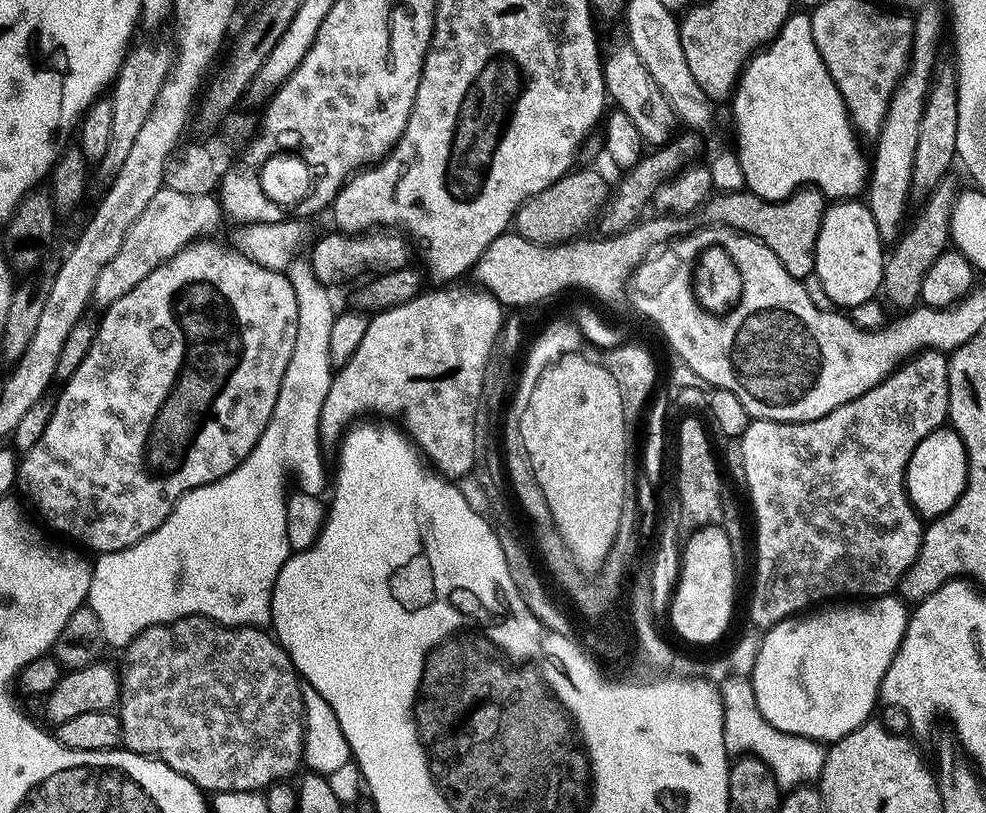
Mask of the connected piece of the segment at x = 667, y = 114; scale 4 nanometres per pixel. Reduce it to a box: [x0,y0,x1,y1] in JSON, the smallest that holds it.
[603,47,678,146]

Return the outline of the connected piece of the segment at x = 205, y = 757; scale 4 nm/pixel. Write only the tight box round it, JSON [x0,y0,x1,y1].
[118,616,304,794]

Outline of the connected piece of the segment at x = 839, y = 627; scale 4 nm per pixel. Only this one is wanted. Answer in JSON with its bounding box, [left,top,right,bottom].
[750,594,910,744]

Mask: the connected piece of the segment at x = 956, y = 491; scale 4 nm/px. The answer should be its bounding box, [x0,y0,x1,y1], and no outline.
[905,426,968,518]

